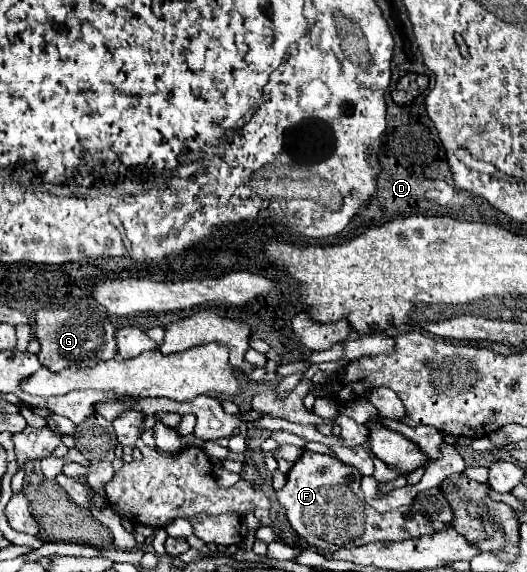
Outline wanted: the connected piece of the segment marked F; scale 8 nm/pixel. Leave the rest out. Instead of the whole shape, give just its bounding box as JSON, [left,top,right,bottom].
[275,450,433,552]

